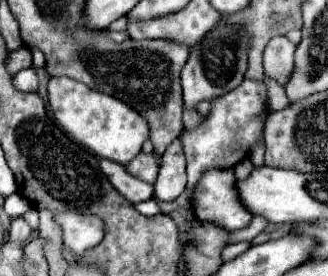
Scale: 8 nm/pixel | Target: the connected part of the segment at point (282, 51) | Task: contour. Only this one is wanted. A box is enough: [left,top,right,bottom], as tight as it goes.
[264,35,296,85]

